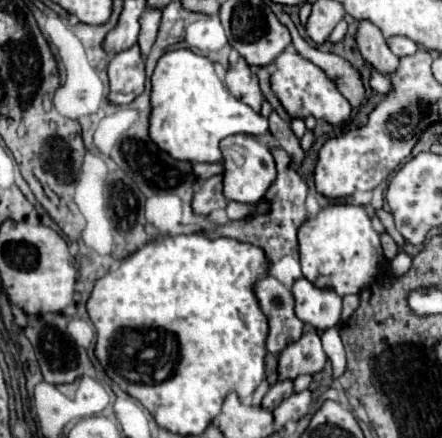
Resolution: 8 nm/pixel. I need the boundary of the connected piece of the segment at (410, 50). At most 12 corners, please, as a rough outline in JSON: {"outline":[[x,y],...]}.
{"outline":[[389,37],[389,49],[395,55],[413,55],[417,51],[411,39]]}

